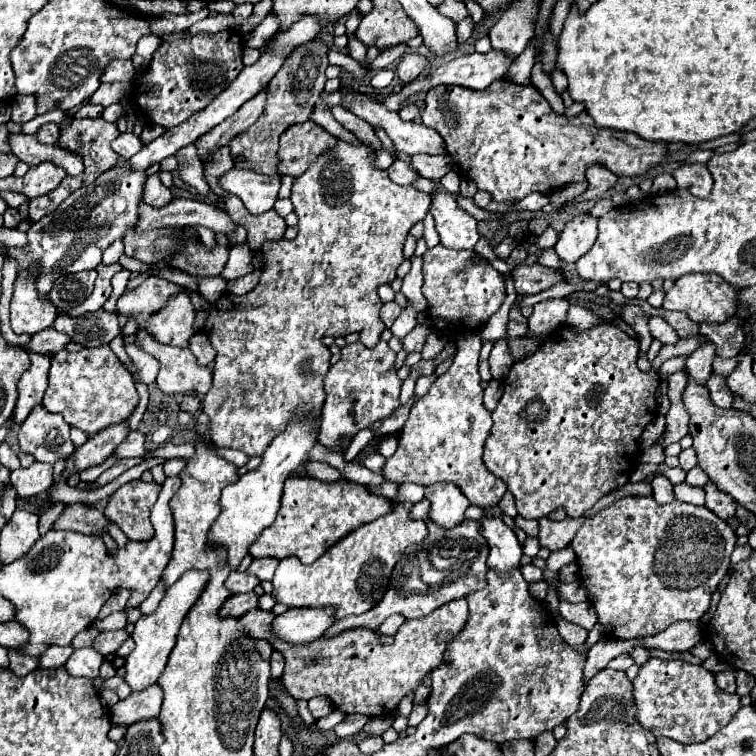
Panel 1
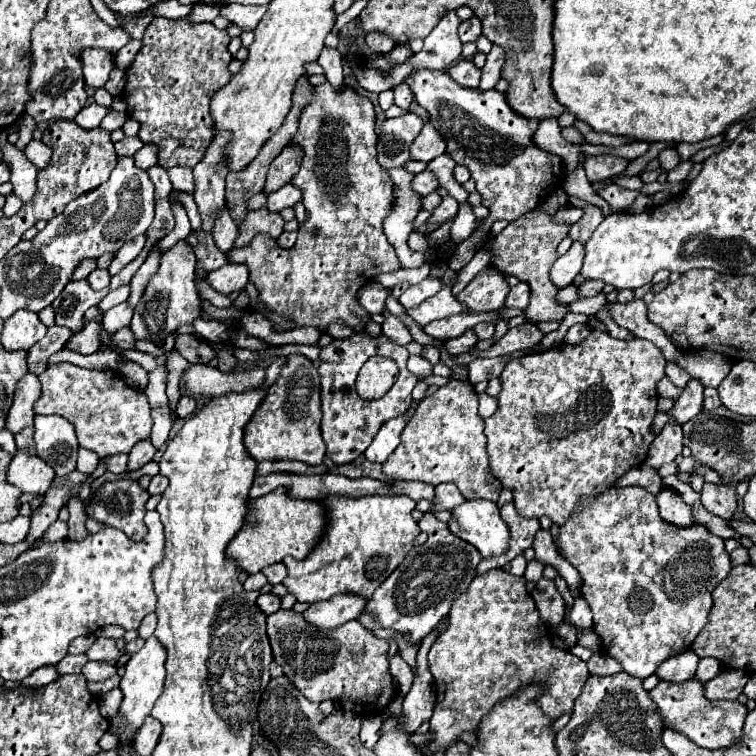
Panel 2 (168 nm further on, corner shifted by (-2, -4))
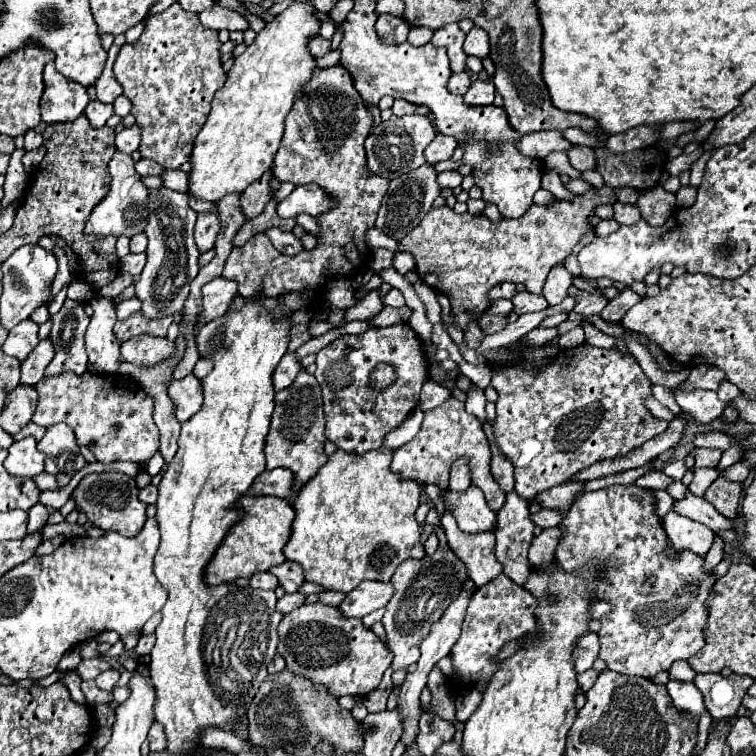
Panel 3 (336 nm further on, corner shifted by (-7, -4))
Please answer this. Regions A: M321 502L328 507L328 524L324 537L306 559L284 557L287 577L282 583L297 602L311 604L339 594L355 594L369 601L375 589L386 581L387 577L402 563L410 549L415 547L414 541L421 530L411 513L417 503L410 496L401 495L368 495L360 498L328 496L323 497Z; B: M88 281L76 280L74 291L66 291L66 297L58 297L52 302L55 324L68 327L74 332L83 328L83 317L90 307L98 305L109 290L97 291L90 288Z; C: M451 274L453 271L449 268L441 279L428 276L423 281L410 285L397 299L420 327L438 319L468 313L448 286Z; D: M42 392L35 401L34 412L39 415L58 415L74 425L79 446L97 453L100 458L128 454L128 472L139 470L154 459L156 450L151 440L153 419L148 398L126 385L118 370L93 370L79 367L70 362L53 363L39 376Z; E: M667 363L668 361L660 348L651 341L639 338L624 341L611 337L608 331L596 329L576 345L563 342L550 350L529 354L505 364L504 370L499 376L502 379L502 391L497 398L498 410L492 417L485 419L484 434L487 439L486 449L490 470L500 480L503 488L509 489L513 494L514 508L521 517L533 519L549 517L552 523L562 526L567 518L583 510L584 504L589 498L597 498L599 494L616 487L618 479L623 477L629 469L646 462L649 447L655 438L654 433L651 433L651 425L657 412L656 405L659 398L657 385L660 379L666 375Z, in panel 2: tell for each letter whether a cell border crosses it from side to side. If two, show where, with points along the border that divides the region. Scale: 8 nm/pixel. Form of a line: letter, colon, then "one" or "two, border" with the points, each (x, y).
A: one
B: one
C: two, border (441, 278), (444, 285), (437, 292), (407, 310)
D: two, border (150, 436), (148, 435), (141, 439), (128, 454)
E: one

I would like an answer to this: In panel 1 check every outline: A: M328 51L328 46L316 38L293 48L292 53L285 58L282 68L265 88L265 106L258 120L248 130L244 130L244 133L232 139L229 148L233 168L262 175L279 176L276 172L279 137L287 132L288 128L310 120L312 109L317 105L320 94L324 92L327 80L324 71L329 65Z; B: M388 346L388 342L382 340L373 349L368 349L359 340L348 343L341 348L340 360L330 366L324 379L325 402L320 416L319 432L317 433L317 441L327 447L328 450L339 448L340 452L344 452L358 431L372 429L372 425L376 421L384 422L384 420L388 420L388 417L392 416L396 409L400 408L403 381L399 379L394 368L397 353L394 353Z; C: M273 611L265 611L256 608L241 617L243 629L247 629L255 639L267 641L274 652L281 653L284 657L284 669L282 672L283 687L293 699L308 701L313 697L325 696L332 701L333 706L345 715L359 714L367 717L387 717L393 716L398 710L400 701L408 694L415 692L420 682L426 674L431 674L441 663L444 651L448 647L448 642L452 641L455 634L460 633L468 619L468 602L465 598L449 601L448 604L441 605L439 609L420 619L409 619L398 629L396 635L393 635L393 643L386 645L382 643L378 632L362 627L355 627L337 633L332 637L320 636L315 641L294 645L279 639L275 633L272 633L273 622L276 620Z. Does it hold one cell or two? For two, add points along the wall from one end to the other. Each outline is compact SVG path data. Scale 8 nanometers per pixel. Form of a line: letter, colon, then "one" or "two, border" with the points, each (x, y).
A: one
B: one
C: one

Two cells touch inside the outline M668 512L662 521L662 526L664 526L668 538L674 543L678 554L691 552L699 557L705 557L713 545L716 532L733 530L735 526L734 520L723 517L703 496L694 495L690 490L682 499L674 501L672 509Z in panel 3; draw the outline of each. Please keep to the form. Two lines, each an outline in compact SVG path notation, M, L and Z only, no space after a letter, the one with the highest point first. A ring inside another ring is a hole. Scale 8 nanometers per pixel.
M690 490L685 493L682 499L674 501L672 509L675 510L675 513L688 517L692 521L697 521L714 532L733 530L735 526L734 520L723 517L703 496L694 495Z
M670 509L662 521L664 531L674 543L678 554L691 552L699 557L705 557L713 545L716 532L707 526L683 517Z

